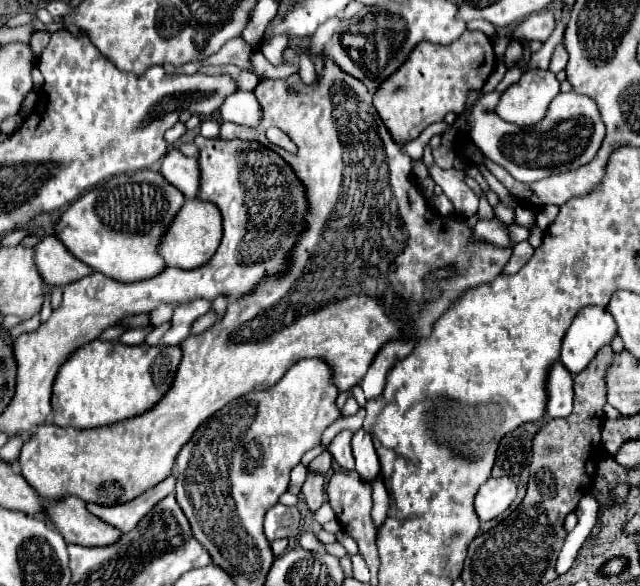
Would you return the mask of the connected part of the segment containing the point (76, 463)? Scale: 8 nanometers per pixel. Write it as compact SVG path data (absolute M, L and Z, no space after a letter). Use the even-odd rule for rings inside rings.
M329 57L323 59L323 73L313 85L305 85L299 73L293 73L291 79L283 83L271 83L271 79L259 81L253 93L261 103L263 123L257 129L235 123L221 123L219 129L221 139L257 141L268 147L270 144L265 137L267 127L279 127L297 145L297 153L271 148L287 163L291 163L309 193L307 231L293 251L291 271L281 279L263 281L251 295L229 303L229 309L219 323L215 323L203 335L189 335L181 343L183 359L177 369L173 389L161 397L161 405L157 405L157 409L149 409L149 413L143 413L141 417L129 417L129 421L119 421L117 425L103 425L97 429L63 429L45 423L35 429L29 441L23 443L19 455L21 475L43 497L47 521L63 535L67 543L101 547L117 541L121 531L91 515L85 507L85 501L97 505L127 503L155 487L159 481L167 479L173 473L177 453L189 441L189 437L193 437L195 429L213 413L217 413L217 409L223 409L229 401L243 397L253 389L265 391L273 387L291 365L307 357L321 359L331 365L333 385L337 385L339 391L349 391L363 379L383 343L391 339L419 341L429 337L433 323L457 297L461 297L461 293L465 293L465 289L489 283L505 269L511 257L511 247L499 249L487 243L473 243L469 239L471 229L465 225L465 219L457 215L441 219L435 213L435 219L429 219L429 205L417 185L413 185L409 179L411 157L393 143L387 127L371 103L371 93L365 89L365 85L361 85L361 81L339 69L335 61ZM287 83L297 89L297 95L287 93ZM443 265L457 265L457 275L453 281L425 285L425 273Z

